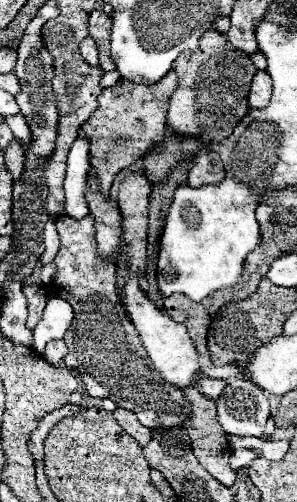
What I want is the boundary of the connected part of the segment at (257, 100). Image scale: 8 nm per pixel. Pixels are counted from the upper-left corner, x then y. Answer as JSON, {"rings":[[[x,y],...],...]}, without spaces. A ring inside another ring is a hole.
{"rings":[[[256,72],[252,86],[250,86],[250,94],[248,94],[250,108],[268,106],[270,96],[272,96],[272,78],[268,76],[268,72]]]}

